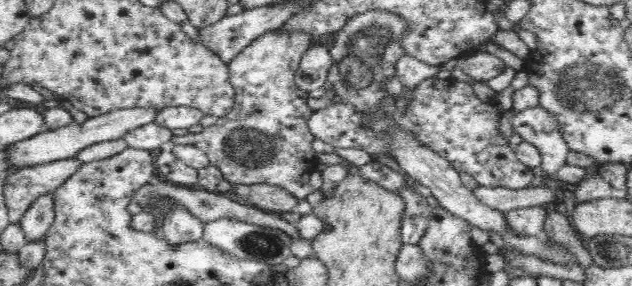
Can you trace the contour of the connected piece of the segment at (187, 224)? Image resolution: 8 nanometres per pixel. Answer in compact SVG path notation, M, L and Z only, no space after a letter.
M175 207L164 214L161 232L167 243L178 245L203 239L205 225L191 211Z

